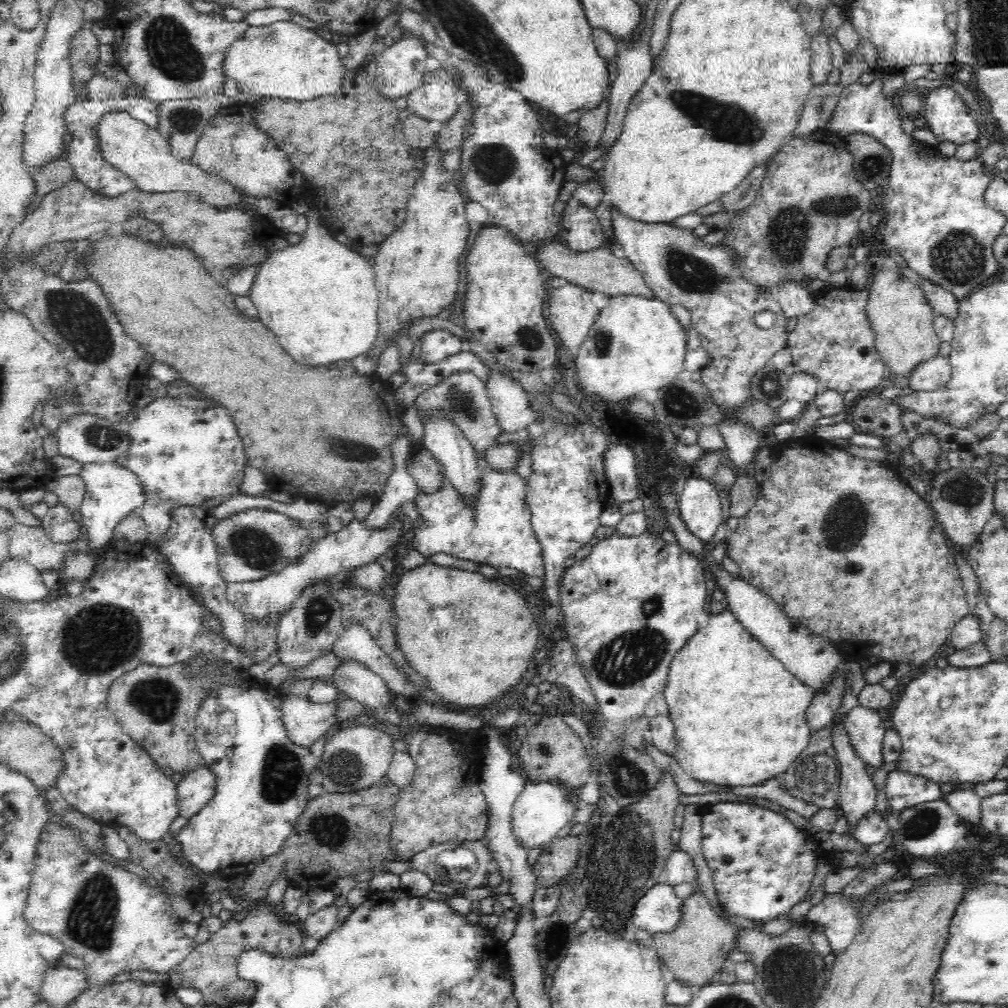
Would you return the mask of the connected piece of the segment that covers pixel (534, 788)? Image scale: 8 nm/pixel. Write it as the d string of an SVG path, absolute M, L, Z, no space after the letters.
M542 782L532 785L526 783L512 807L511 833L513 840L533 859L551 840L565 831L572 822L575 812L576 807L573 806L573 801L568 798L564 790L555 784Z

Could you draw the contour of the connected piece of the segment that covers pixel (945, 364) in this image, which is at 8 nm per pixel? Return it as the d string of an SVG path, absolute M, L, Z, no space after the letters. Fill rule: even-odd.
M938 353L936 356L917 364L906 379L906 386L915 392L932 392L948 384L951 376L949 359Z

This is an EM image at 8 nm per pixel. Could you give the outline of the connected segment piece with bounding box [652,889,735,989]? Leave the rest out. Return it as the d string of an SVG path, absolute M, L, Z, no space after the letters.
M696 889L681 901L680 918L676 926L663 933L654 933L652 942L656 942L653 947L656 948L659 958L664 959L674 978L697 989L708 982L716 981L726 962L728 951L735 948L734 933L734 925L730 925L726 919L718 918L710 908L705 894Z

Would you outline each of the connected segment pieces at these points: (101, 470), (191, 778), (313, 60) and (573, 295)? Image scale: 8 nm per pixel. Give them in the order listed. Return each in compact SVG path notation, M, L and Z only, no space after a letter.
M115 462L81 463L78 476L85 484L85 495L80 508L84 530L90 537L90 546L104 547L111 542L112 532L119 522L143 503L140 483L133 472Z
M198 767L177 784L180 816L190 819L208 805L216 795L216 773L207 767Z
M290 20L274 22L270 26L252 26L238 38L224 60L224 73L236 78L244 92L286 102L306 102L324 96L341 96L348 68L338 56L331 42Z
M570 283L553 289L548 302L550 324L554 332L562 340L566 349L576 352L599 314L598 308L592 302L592 291Z

